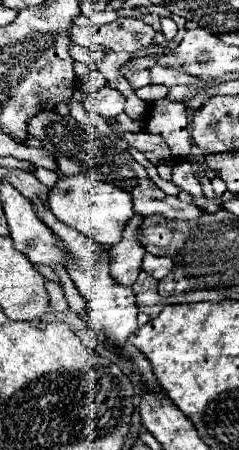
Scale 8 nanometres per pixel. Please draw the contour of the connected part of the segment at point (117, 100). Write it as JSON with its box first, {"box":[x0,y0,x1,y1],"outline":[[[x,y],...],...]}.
{"box":[84,86,126,118],"outline":[[[104,86],[102,90],[94,92],[84,100],[84,106],[88,112],[100,114],[104,118],[114,118],[120,112],[124,112],[124,104],[126,104],[126,96],[122,96],[116,88],[110,88],[110,86]]]}

